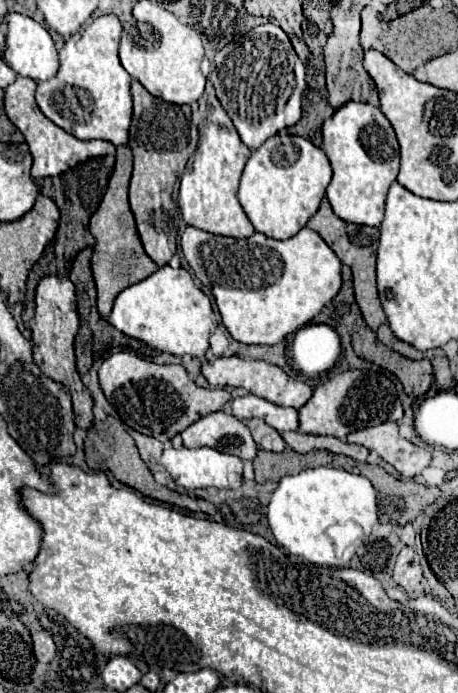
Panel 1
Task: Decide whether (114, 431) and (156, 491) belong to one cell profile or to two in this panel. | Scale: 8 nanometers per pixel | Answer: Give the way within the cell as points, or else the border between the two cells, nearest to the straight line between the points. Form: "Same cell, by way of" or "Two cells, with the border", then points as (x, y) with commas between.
Same cell, by way of (125, 463)

